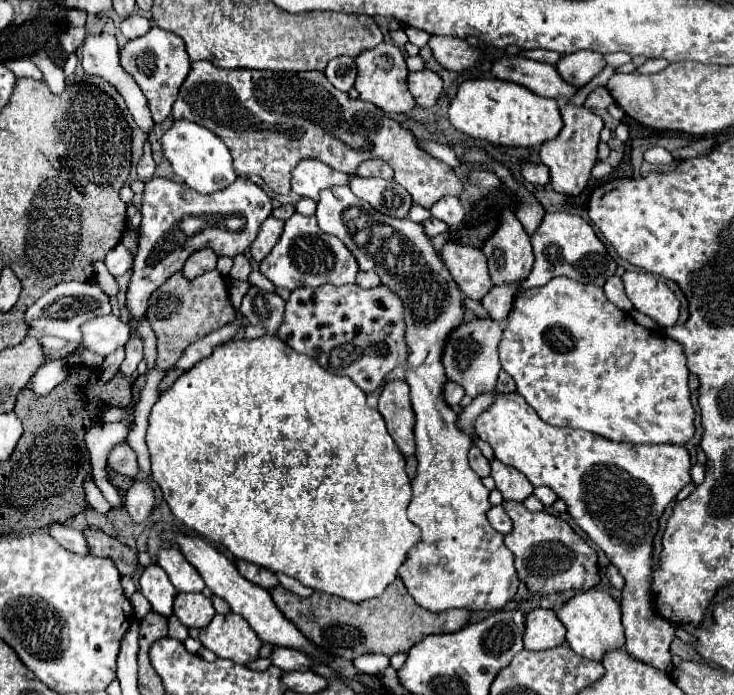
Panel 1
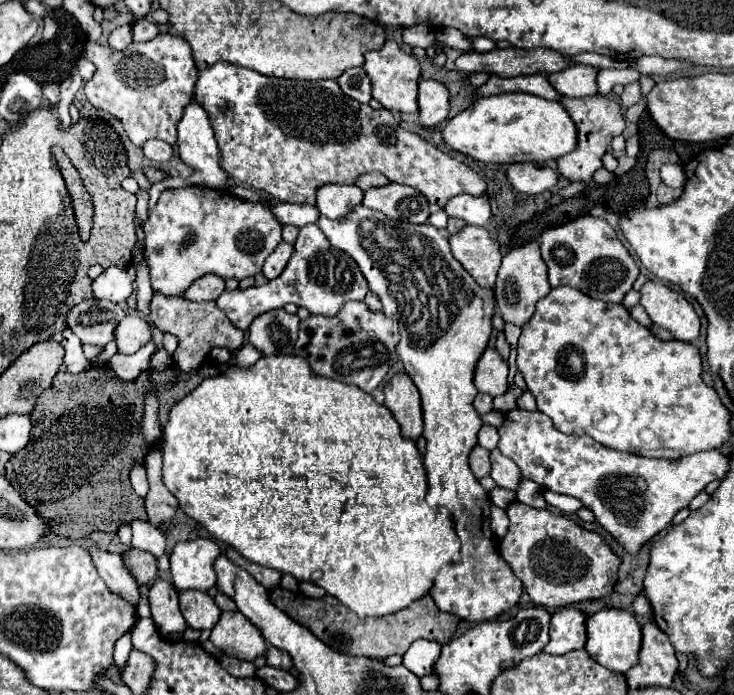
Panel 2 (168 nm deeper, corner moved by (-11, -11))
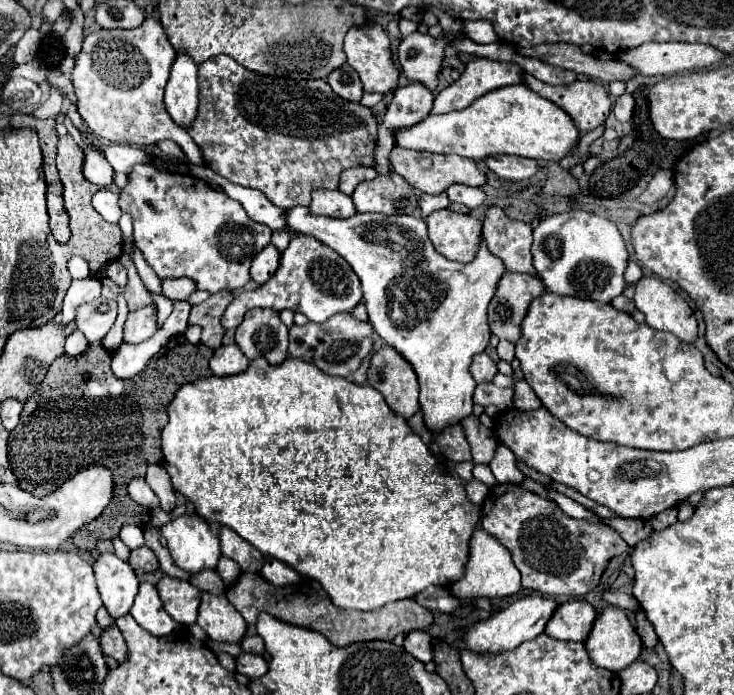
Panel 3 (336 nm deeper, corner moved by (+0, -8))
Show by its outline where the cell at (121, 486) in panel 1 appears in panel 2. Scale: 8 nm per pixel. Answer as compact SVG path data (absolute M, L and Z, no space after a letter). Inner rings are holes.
M214 361L192 373L178 373L174 367L162 373L144 371L136 381L116 379L110 369L100 367L90 367L78 375L60 367L52 387L38 397L30 413L30 443L6 463L6 479L40 517L54 523L50 535L56 537L84 539L96 529L118 531L120 523L146 519L144 499L134 493L128 479L132 461L144 461L150 449L138 429L146 387L158 389L158 415L164 425L170 409L210 375L216 375ZM170 381L174 385L168 387Z

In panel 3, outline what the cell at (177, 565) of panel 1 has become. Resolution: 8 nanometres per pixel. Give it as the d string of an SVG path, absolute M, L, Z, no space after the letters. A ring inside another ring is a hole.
M183 514L163 524L159 532L167 538L175 564L189 574L217 566L221 556L219 534L213 534L199 514Z

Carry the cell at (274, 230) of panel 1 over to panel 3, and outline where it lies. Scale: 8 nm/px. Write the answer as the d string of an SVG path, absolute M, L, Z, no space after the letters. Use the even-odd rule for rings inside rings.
M271 244L267 248L263 248L251 264L251 280L255 280L255 284L265 284L279 268L279 250L273 248Z

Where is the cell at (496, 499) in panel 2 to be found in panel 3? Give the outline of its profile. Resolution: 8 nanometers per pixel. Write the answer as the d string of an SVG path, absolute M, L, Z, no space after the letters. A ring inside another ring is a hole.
M475 464L475 468L473 468L473 476L475 476L477 480L485 482L487 486L491 486L491 484L497 482L495 476L493 476L493 472L491 472L491 468L489 468L489 464Z

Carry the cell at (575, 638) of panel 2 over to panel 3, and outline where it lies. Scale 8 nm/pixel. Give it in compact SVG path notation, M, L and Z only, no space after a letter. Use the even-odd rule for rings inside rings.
M573 600L561 604L557 614L549 620L545 632L557 640L585 640L593 628L597 610L587 600Z

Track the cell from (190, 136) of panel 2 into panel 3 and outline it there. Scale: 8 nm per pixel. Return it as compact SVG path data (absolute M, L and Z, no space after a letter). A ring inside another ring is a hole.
M177 52L165 86L165 106L171 118L187 128L197 114L197 64L187 52Z

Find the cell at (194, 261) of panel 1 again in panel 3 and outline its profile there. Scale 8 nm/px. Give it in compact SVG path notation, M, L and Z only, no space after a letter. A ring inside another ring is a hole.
M165 278L161 282L161 292L163 292L163 296L167 296L171 300L185 300L191 292L195 292L195 288L193 288L193 280Z

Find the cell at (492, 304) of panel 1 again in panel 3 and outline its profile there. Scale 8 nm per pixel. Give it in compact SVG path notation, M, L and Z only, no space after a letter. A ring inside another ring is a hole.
M501 340L501 342L499 342L499 346L497 346L497 354L499 354L499 358L501 358L501 360L511 362L511 360L515 358L515 346L513 346L513 344L509 344L507 340Z

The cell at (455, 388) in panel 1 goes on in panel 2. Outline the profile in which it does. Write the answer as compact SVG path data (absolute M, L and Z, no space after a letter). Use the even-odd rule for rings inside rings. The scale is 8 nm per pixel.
M478 393L476 399L474 399L474 409L476 409L480 415L488 413L488 411L492 409L492 397L490 397L490 395L484 395L484 393Z

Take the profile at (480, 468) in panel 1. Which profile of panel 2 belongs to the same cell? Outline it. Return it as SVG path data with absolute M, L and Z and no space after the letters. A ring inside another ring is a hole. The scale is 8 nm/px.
M476 445L472 449L472 453L470 453L470 469L476 475L476 479L482 479L482 477L490 475L490 469L492 469L492 465L490 465L490 453L484 447Z

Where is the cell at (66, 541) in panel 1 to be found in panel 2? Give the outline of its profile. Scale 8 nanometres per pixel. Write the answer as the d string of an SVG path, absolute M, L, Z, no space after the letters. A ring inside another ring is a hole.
M90 547L88 553L92 557L92 563L98 569L98 575L106 581L106 585L116 593L122 593L124 599L128 599L136 605L140 599L140 589L138 589L134 577L124 567L122 557L118 553L102 551L98 547Z

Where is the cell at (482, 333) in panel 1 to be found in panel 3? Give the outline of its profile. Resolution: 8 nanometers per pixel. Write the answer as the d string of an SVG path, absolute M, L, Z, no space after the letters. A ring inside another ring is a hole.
M481 352L481 354L473 356L473 362L471 362L471 374L473 374L473 378L475 378L477 384L491 382L493 376L497 374L497 366L495 366L495 362L493 362L485 352Z

